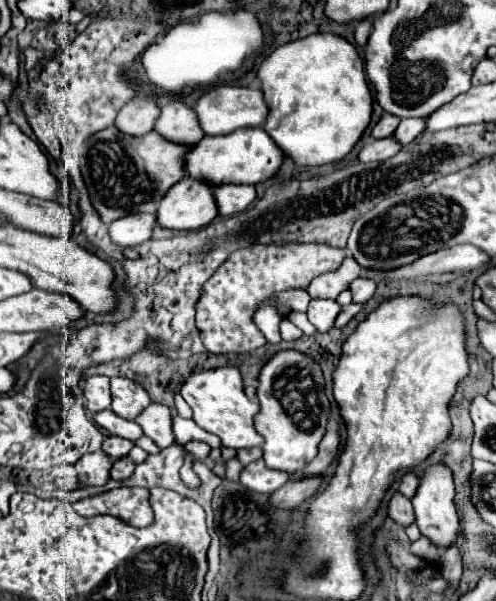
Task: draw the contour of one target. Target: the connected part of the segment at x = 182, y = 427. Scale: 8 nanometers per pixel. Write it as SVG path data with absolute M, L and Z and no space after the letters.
M180 415L174 417L174 435L176 435L176 443L180 443L180 445L198 439L198 441L206 441L210 447L222 447L220 439L216 435L204 431L192 419L184 419Z

